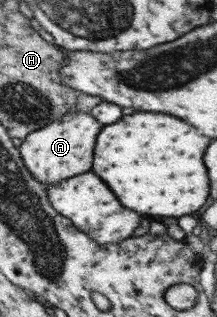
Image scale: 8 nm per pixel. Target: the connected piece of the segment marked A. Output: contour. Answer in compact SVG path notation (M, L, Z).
M69 111L42 129L29 133L19 147L28 171L43 185L56 185L92 169L92 151L102 125L89 113Z

